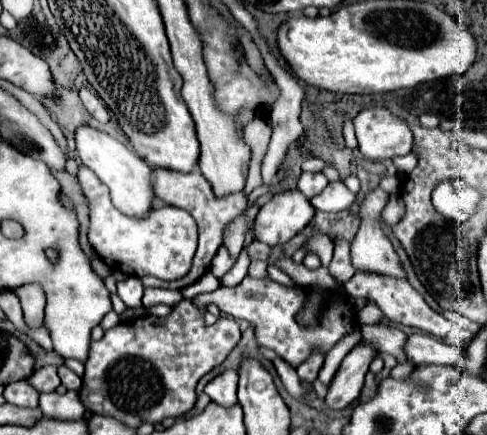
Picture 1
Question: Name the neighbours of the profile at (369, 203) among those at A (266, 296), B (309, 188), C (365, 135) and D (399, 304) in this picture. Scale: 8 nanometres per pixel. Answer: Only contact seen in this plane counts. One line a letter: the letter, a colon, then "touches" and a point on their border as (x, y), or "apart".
A: apart
B: apart
C: apart
D: touches (380, 274)

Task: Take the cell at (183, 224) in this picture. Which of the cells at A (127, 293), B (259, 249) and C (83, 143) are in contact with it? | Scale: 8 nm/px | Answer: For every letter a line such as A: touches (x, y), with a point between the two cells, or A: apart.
A: touches (133, 276)
B: apart
C: touches (111, 199)

